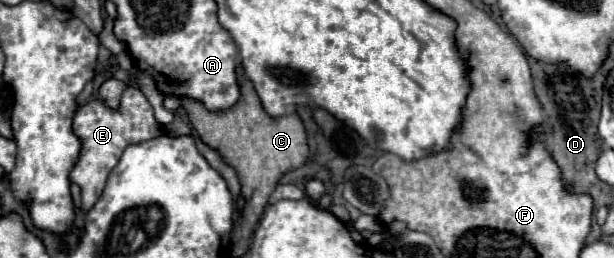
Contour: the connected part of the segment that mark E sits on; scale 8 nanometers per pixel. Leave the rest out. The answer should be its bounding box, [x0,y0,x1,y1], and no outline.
[70,87,164,213]

